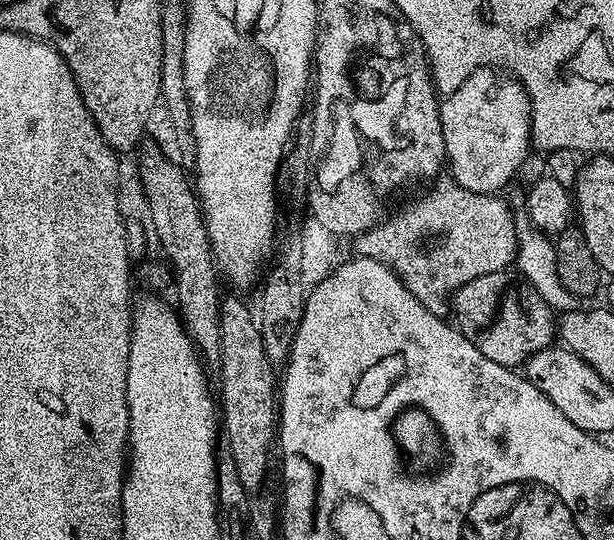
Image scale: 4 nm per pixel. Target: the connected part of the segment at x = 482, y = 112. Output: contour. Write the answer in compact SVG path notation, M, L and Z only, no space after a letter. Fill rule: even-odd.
M480 67L459 85L459 89L455 89L455 93L444 96L439 106L447 167L456 183L463 185L463 189L471 189L471 193L491 195L518 178L520 165L531 152L533 137L531 101L527 89L518 79L492 67Z

